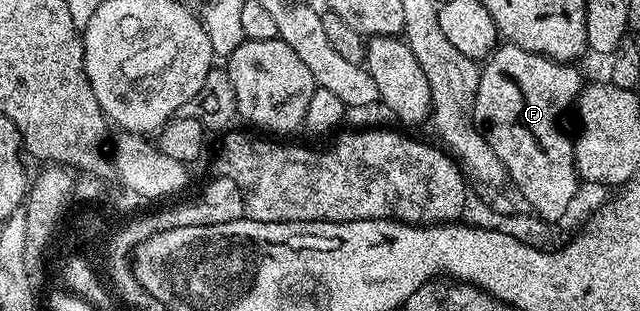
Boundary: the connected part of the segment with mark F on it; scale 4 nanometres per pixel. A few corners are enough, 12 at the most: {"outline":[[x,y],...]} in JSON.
{"outline":[[502,44],[473,121],[547,224],[580,179],[558,121],[577,65]]}

